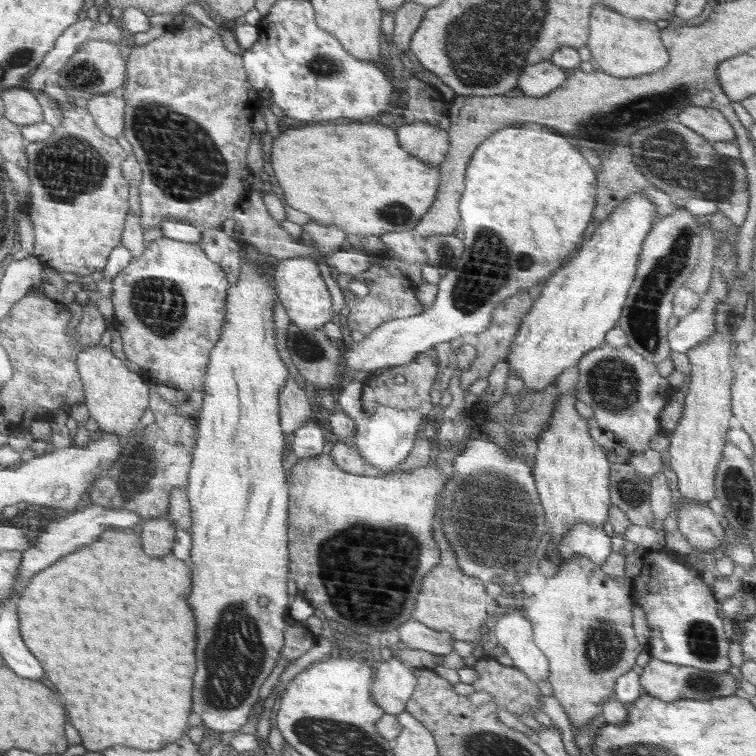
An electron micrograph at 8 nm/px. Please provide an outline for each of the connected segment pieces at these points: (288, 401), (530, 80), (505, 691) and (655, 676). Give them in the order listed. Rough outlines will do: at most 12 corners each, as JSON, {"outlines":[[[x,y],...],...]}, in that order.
{"outlines":[[[300,380],[281,390],[283,429],[290,436],[314,416]],[[550,59],[525,67],[515,88],[544,96],[562,86],[569,71]],[[484,657],[476,691],[518,718],[540,708],[538,685],[516,667]],[[651,658],[639,679],[668,702],[709,701],[738,692],[729,672]]]}

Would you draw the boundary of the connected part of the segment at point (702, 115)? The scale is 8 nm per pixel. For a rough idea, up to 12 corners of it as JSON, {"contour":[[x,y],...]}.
{"contour":[[684,107],[676,118],[709,141],[734,141],[719,109]]}

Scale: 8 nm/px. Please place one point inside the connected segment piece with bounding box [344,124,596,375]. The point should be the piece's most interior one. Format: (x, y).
(529, 195)

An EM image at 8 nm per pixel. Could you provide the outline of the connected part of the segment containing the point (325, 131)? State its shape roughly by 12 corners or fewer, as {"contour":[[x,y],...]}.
{"contour":[[388,124],[282,132],[284,202],[347,234],[407,231],[441,173]]}

